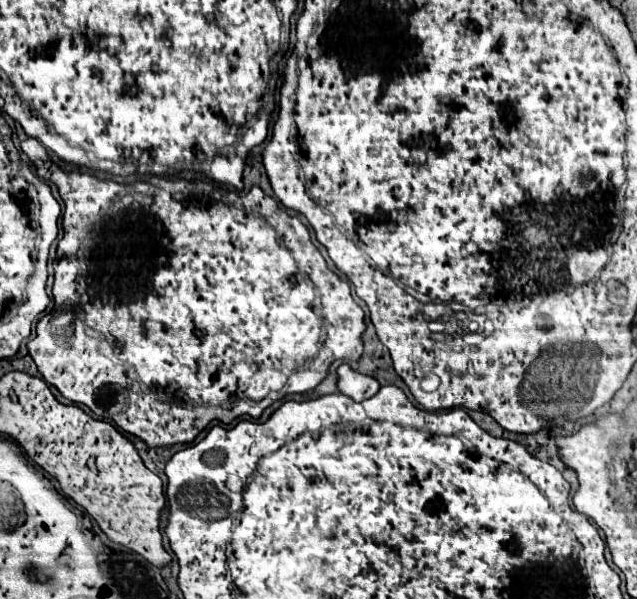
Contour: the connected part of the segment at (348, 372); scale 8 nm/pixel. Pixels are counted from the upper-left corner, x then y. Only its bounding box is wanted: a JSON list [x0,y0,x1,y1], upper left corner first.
[337,364,379,402]

